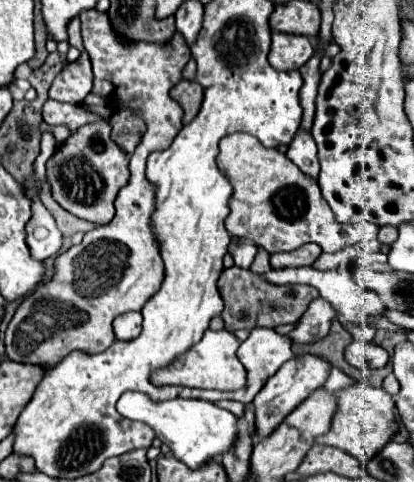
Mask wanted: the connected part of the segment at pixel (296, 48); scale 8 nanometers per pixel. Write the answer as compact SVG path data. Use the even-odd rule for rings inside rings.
M272 33L268 63L278 71L300 69L314 55L314 45L308 37Z

